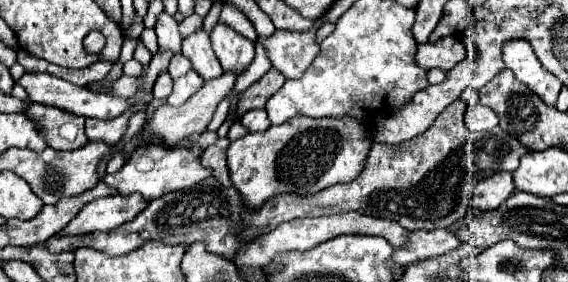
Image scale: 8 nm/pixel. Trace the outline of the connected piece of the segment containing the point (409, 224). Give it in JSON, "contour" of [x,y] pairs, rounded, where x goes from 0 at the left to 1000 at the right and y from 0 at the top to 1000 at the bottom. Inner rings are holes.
{"contour":[[[805,348],[769,411],[766,440],[759,440],[759,454],[734,489],[692,518],[657,504],[643,567],[643,596],[621,645],[579,660],[551,695],[495,688],[463,723],[463,738],[435,752],[428,745],[421,681],[414,667],[396,667],[368,624],[364,638],[329,674],[298,681],[280,709],[266,709],[262,730],[241,759],[241,773],[213,794],[195,823],[93,837],[79,865],[90,879],[90,894],[164,872],[195,908],[210,908],[245,879],[255,851],[326,872],[354,851],[364,865],[368,894],[382,894],[407,922],[421,879],[428,879],[428,865],[438,865],[452,837],[477,823],[495,787],[533,766],[576,766],[629,745],[646,766],[695,780],[717,816],[790,809],[829,745],[829,681],[847,631],[886,603],[907,610],[914,560],[931,539],[931,525],[921,525],[914,496],[886,468],[879,447],[850,475],[826,468],[817,443],[817,404],[819,369],[812,348]]]}

